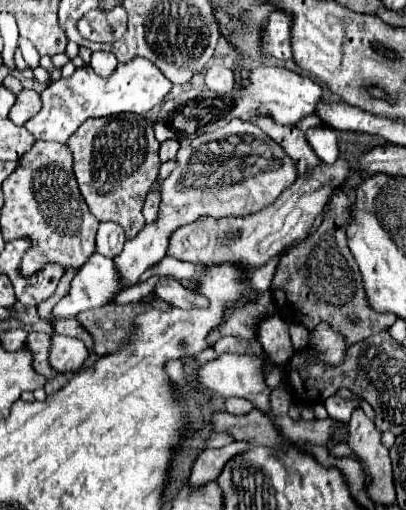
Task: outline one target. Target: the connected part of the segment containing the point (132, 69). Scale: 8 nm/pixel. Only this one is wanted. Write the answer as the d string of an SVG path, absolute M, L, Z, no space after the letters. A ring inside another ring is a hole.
M143 57L119 65L111 77L99 77L91 67L77 69L69 79L59 79L51 83L43 93L41 111L25 123L25 129L35 139L53 139L67 143L67 139L91 117L109 117L117 113L137 113L145 115L155 105L161 105L171 89L171 81L161 75L161 71Z

